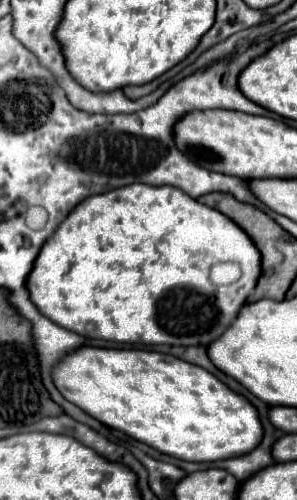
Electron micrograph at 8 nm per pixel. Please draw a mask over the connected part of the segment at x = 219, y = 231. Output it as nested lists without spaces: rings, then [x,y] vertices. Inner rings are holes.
[[[130,184],[130,186],[122,186],[104,194],[96,194],[90,196],[88,200],[84,200],[82,204],[78,204],[78,208],[74,208],[74,212],[60,224],[60,228],[54,232],[52,240],[48,240],[42,250],[40,256],[34,262],[34,270],[28,276],[28,290],[30,290],[30,300],[36,304],[36,308],[50,318],[52,322],[56,322],[58,326],[78,332],[82,336],[88,338],[98,338],[98,340],[110,340],[110,342],[122,342],[122,344],[166,344],[166,346],[210,346],[216,338],[220,338],[226,328],[230,328],[230,324],[236,320],[238,312],[242,310],[242,306],[246,304],[248,296],[254,292],[256,282],[260,278],[260,250],[256,248],[254,240],[250,240],[250,236],[246,236],[246,232],[242,232],[242,228],[238,228],[238,224],[234,220],[230,220],[228,216],[224,216],[222,212],[218,212],[216,208],[204,206],[198,200],[190,198],[186,192],[182,192],[180,188],[174,186],[148,186],[148,184]],[[218,262],[236,262],[242,270],[242,276],[228,284],[228,286],[214,286],[210,282],[210,268]]]

